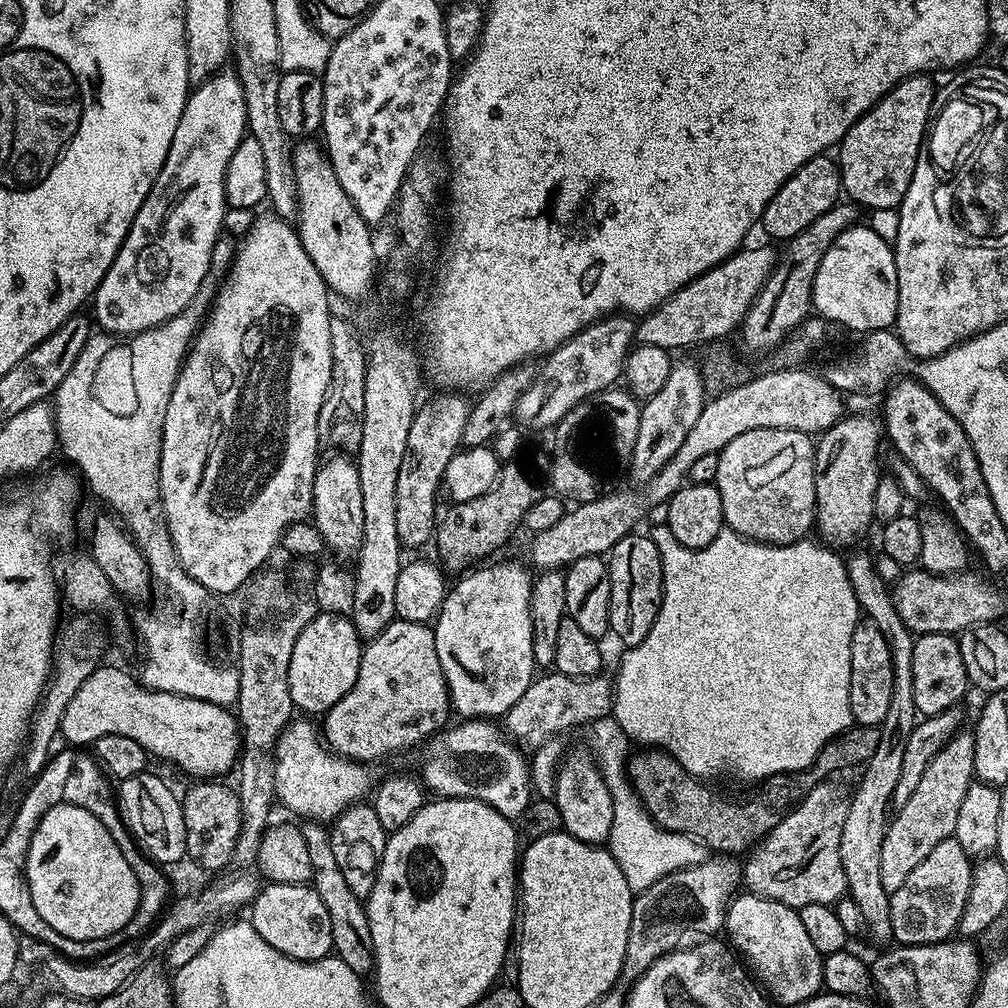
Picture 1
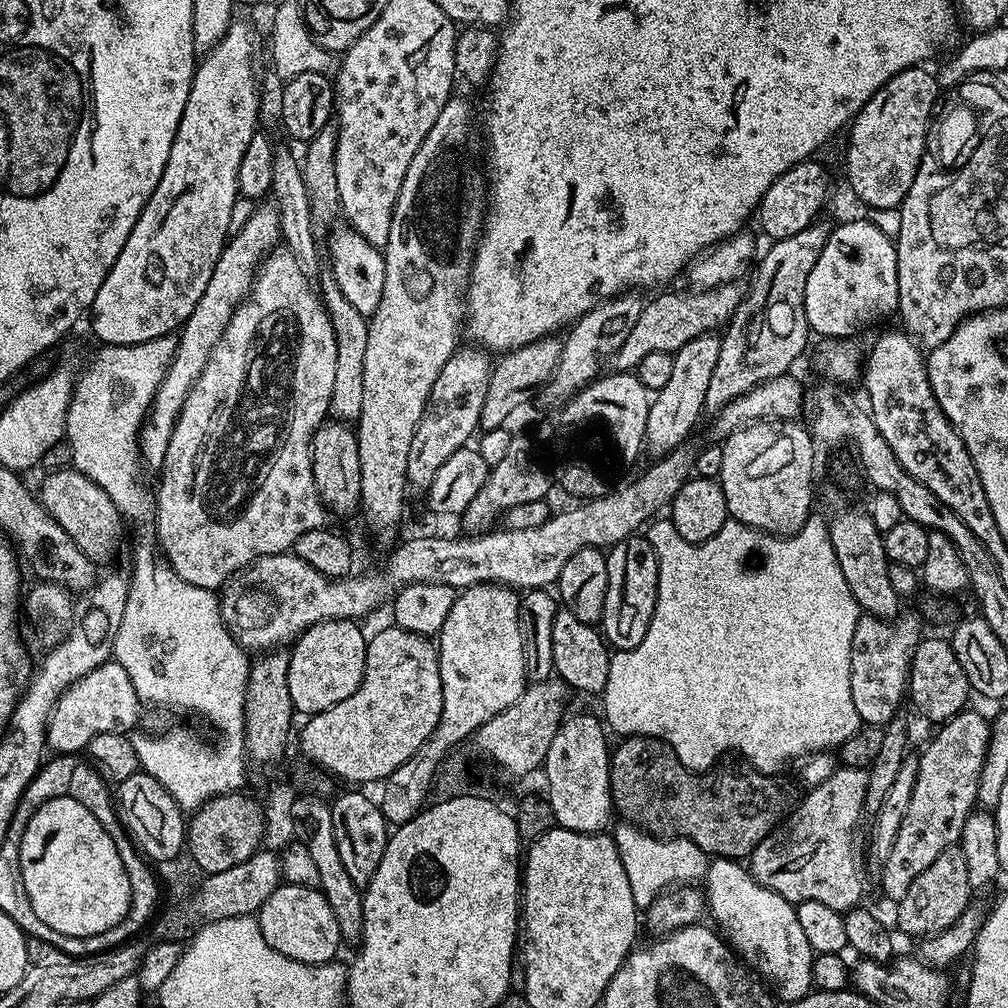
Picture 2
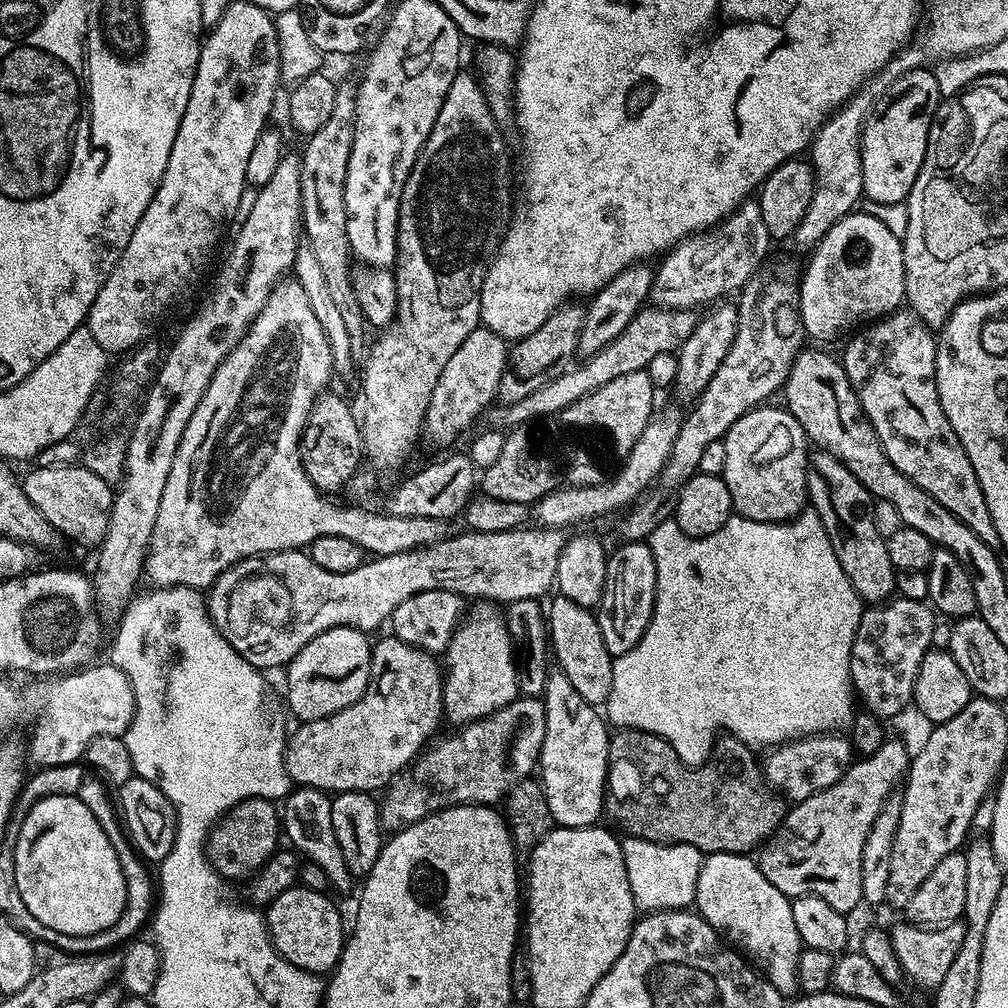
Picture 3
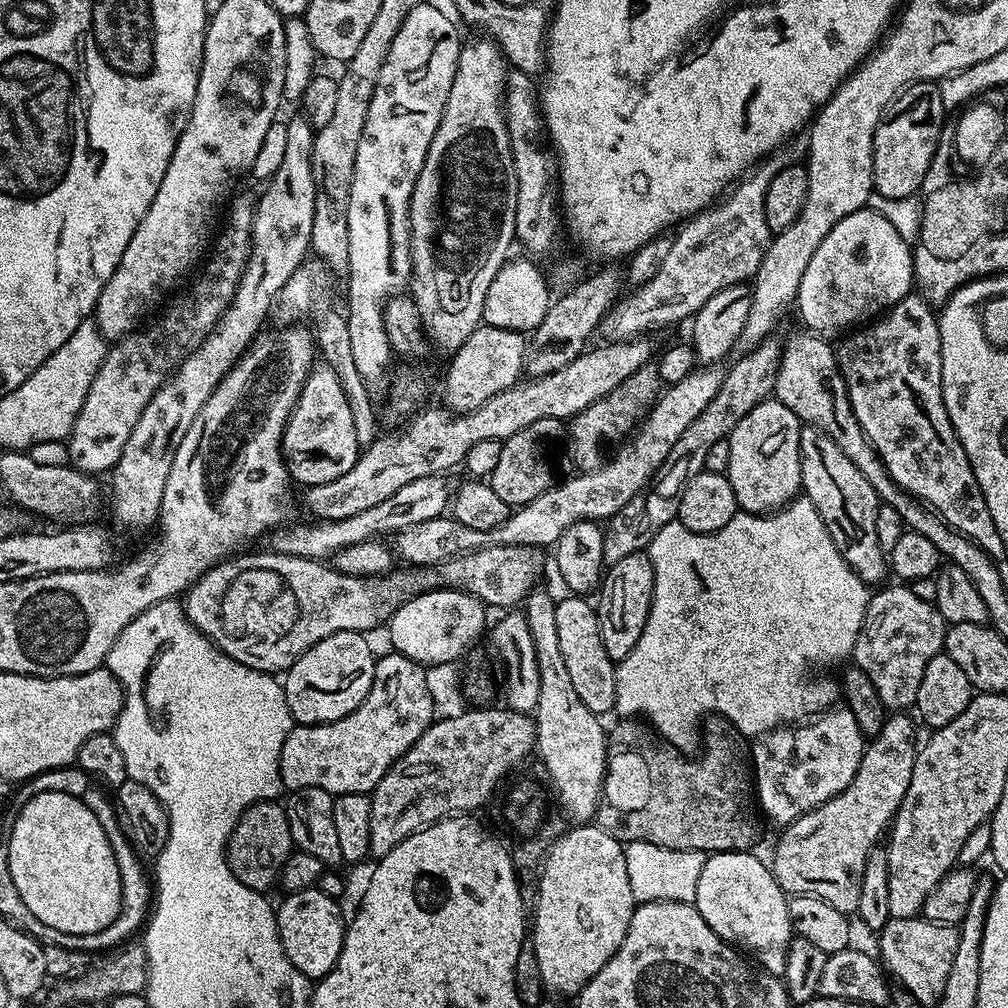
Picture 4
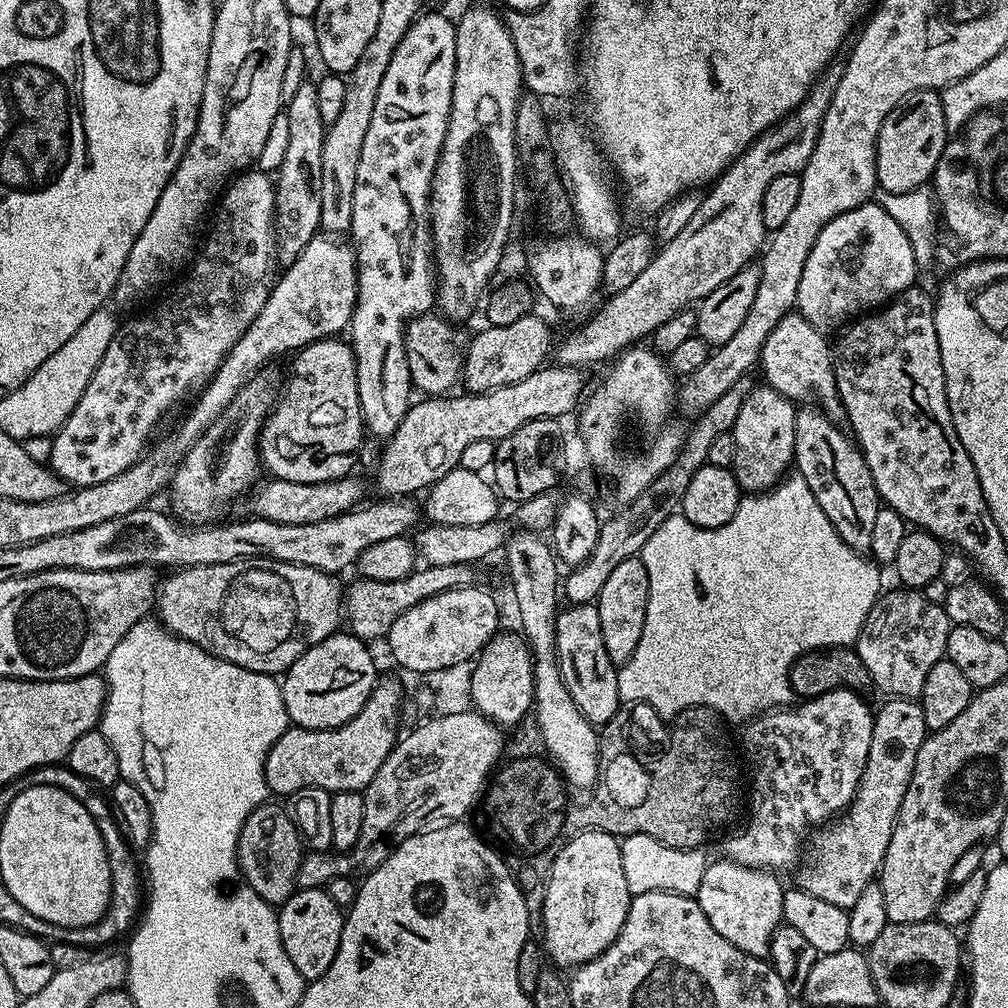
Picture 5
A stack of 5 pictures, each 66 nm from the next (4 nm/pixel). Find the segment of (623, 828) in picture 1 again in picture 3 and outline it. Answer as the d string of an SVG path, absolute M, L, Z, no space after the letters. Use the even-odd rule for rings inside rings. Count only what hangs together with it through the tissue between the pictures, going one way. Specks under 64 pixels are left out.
M629 835L623 841L626 878L630 878L630 890L641 913L684 910L696 903L696 887L700 873L702 853L689 844L655 844L652 840Z

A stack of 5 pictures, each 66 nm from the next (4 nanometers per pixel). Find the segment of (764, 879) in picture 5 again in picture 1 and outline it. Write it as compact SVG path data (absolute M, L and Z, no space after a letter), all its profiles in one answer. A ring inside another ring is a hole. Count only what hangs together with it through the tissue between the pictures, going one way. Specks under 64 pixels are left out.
M745 891L744 896L740 895L733 895L728 904L722 928L725 933L728 931L727 939L730 941L731 947L737 953L743 954L746 960L746 955L748 955L747 963L750 965L755 979L766 989L767 995L773 1001L781 1000L782 1003L792 1004L792 1006L798 1006L809 1000L811 996L817 995L824 988L824 956L806 935L799 911L782 902L755 896L753 892Z

